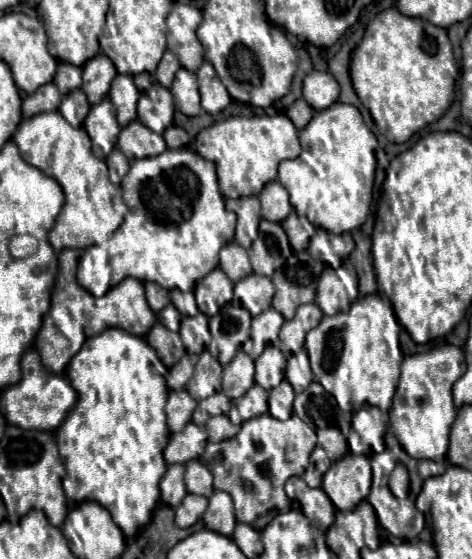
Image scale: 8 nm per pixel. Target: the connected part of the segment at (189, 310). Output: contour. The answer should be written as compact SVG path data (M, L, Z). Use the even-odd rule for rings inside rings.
M172 290L170 298L172 298L172 304L180 310L182 316L196 316L198 314L198 306L196 306L196 300L194 300L192 292Z

